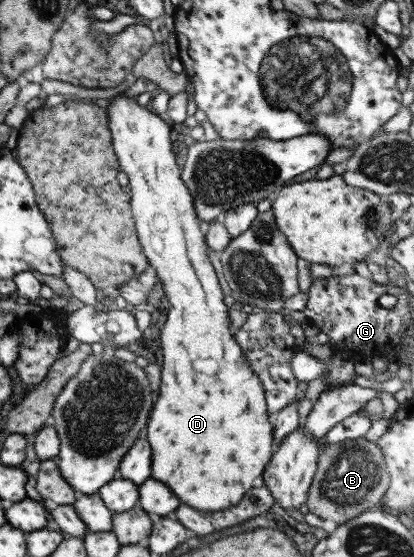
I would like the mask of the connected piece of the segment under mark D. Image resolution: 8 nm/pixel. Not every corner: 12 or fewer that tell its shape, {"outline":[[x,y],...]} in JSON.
{"outline":[[105,108],[165,308],[150,477],[232,507],[272,428],[170,130]]}

